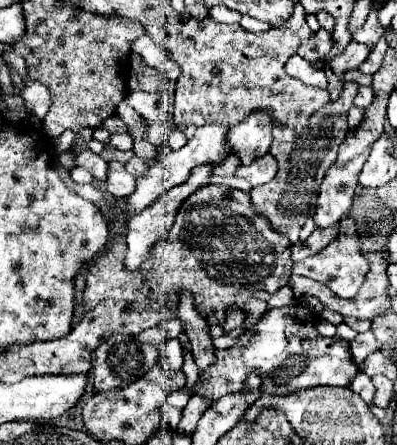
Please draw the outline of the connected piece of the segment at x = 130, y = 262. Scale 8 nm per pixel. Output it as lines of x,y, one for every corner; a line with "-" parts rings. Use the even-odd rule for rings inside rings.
199,166
199,168
195,168
195,170
191,172
191,176
189,176
187,182
183,182
183,184
171,188
169,192
163,192
163,194
161,194
149,208
145,208
141,214
129,216
129,220
127,220
127,232
125,232
127,252
125,252
125,260
123,260
123,264
125,264
125,268
127,268
129,272
141,270
143,262
149,260
149,256
151,256
153,244
155,244
161,236
165,236
165,234
171,230
173,220
175,220
175,214
177,214
181,202
183,202
191,192
195,192
197,188
207,186
211,174
213,174
213,166

